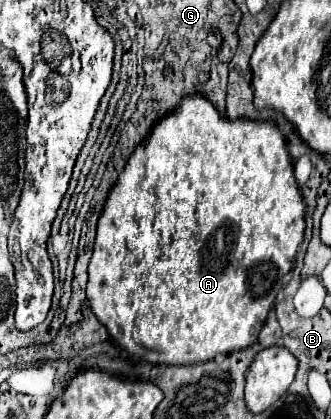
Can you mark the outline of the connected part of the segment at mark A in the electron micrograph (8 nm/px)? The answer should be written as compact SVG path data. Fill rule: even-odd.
M199 93L185 97L175 111L165 115L147 141L135 149L129 157L123 173L107 195L103 213L97 221L97 237L93 243L93 257L89 263L87 301L95 317L107 327L111 339L125 349L131 357L147 363L165 365L191 365L211 361L219 353L231 353L245 349L257 341L263 321L275 303L275 297L283 289L283 277L287 279L297 257L297 247L303 243L305 233L305 205L301 199L299 185L293 177L293 161L279 127L273 121L249 121L249 119L227 119Z

